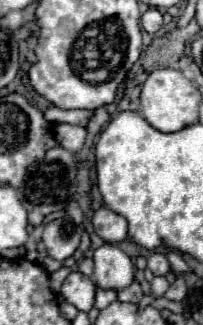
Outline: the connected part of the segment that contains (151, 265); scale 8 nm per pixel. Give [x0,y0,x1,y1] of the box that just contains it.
[148,253,170,275]

